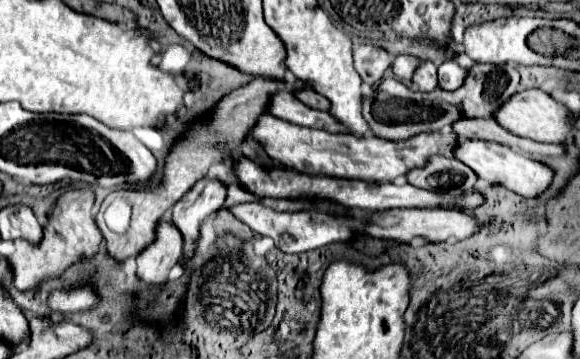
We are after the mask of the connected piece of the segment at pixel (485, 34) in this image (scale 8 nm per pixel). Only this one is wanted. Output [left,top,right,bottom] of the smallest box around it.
[464,18,556,66]

